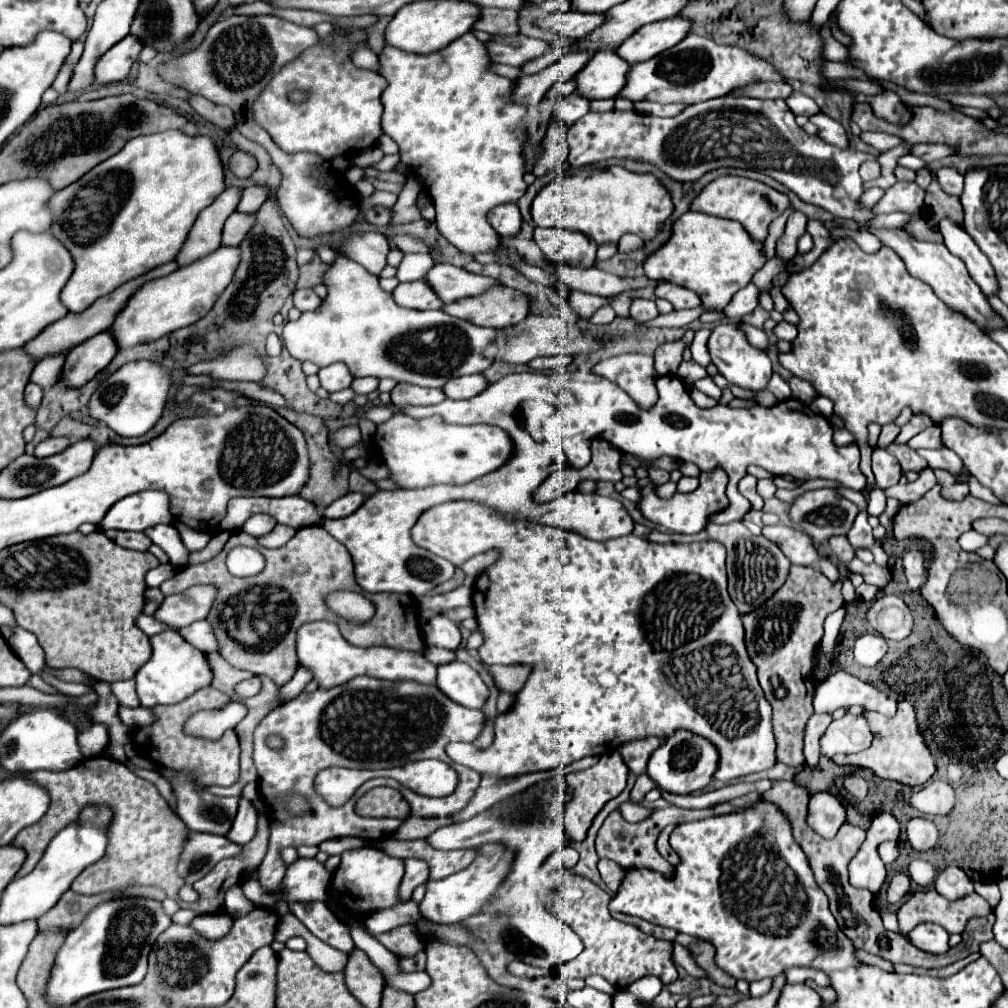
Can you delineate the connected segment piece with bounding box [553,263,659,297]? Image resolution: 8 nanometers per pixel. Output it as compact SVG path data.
M553 263L555 265L555 275L569 287L569 289L577 289L577 291L585 291L585 293L593 293L593 295L601 295L601 297L611 297L611 295L619 295L623 291L629 289L639 289L639 287L647 287L647 285L659 285L655 281L649 281L647 277L617 277L613 273L601 271L597 267L575 267L575 265L561 265L561 263Z

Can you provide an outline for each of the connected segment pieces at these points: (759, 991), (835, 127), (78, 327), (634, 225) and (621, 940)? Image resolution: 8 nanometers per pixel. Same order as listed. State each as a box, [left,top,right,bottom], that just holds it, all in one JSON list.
[[750,978,772,997],[811,113,849,149],[25,261,177,359],[531,167,673,241],[561,875,677,995]]

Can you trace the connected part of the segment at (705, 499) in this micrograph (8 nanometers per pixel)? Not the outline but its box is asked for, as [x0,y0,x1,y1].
[637,469,729,533]

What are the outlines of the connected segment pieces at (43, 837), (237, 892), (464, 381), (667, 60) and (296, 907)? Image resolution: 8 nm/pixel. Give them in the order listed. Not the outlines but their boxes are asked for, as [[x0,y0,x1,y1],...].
[[13,757,189,899],[225,885,253,917],[443,375,487,399],[619,35,783,103],[289,901,355,953]]

